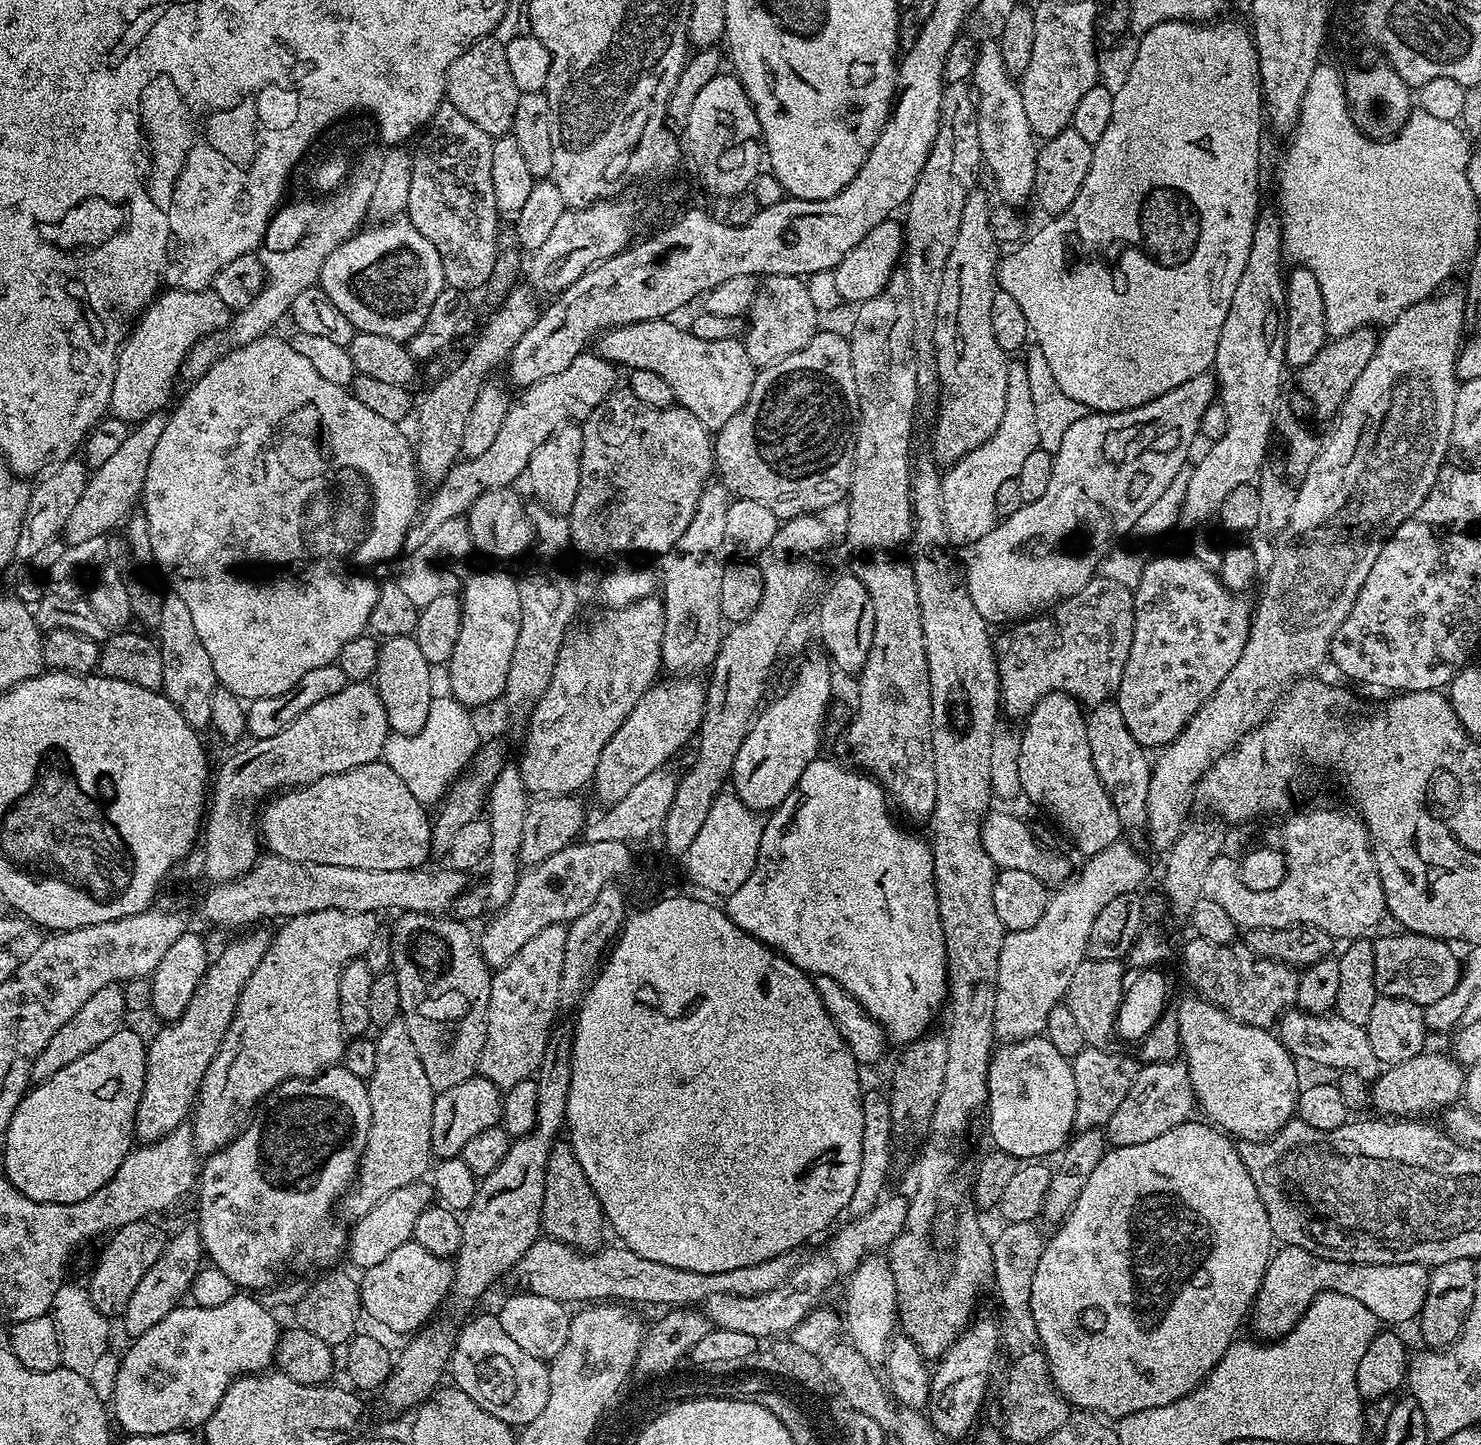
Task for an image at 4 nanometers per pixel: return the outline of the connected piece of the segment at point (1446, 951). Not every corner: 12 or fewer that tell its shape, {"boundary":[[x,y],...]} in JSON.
{"boundary":[[1403,930],[1375,937],[1379,995],[1425,1006],[1450,994],[1451,943]]}

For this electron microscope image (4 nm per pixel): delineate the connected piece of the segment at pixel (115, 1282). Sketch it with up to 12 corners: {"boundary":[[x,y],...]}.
{"boundary":[[151,1219],[107,1237],[88,1300],[119,1317],[138,1282],[168,1245]]}

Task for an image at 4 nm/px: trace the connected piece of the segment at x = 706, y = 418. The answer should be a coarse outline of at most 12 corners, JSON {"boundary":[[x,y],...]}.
{"boundary":[[671,319],[636,328],[636,368],[719,430],[757,369],[739,339],[696,338]]}

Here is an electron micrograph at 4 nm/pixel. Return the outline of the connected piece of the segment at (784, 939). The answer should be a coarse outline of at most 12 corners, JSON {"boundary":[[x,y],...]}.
{"boundary":[[810,761],[728,917],[911,1044],[948,999],[929,841]]}

